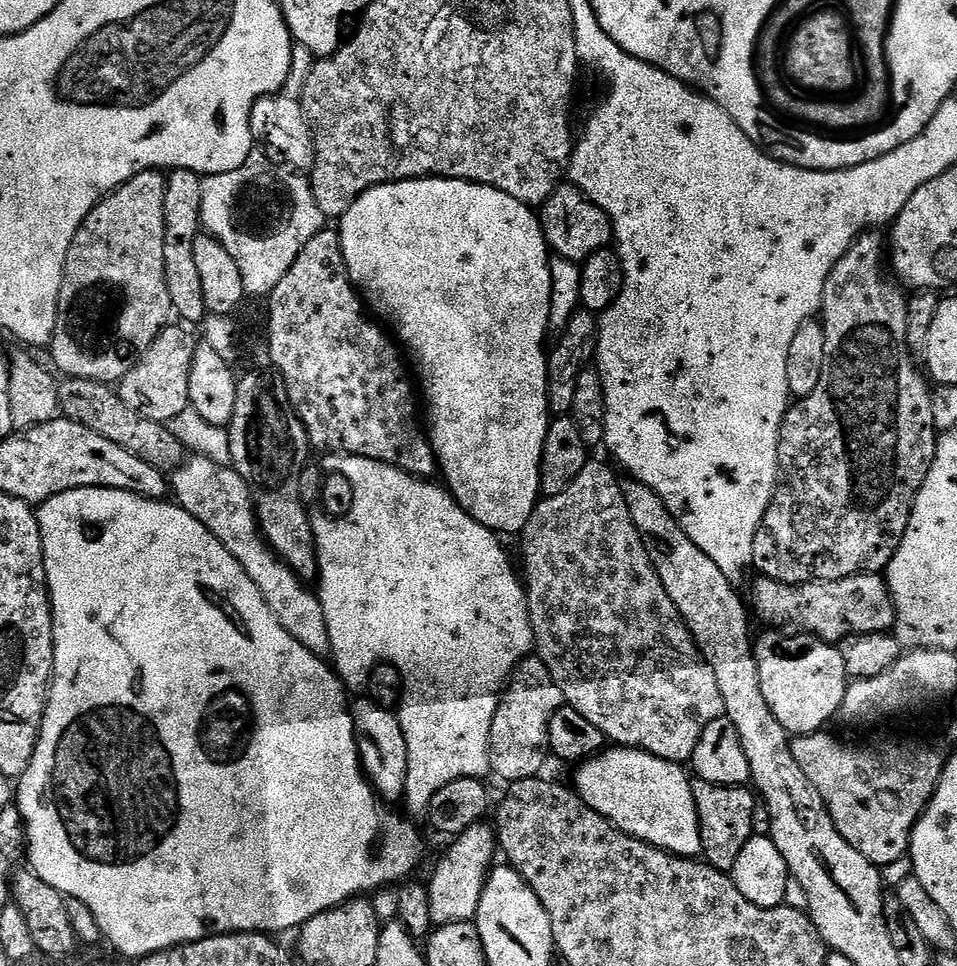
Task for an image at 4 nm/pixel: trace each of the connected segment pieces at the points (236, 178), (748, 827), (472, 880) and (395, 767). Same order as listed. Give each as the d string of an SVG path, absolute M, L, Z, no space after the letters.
M253 155L238 170L230 170L226 174L214 174L202 179L202 210L200 223L203 231L212 236L238 262L238 270L242 274L242 286L249 297L267 297L286 278L286 270L294 266L294 258L326 226L326 217L318 206L312 193L312 185L307 175L293 172L274 160L269 160L267 155Z
M697 779L693 783L692 794L698 810L700 837L704 847L703 859L713 868L723 869L731 865L742 850L742 846L746 846L746 842L754 834L752 827L754 826L754 806L758 803L757 797L753 789L748 786L707 784L702 779Z
M481 822L470 826L451 841L448 856L440 860L440 865L432 872L432 881L426 887L430 898L430 918L433 925L453 924L463 920L472 920L478 908L478 902L493 867L492 859L498 856L498 841L495 831Z
M371 698L363 699L351 701L350 704L352 722L356 730L356 748L360 751L361 769L369 784L385 801L399 801L404 795L408 773L408 751L400 717L393 709L384 708Z

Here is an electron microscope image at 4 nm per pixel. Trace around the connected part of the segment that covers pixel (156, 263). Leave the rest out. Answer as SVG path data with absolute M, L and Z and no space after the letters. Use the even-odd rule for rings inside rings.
M143 172L98 202L82 222L62 278L58 322L52 335L52 360L68 378L115 385L174 316L166 286L165 173Z

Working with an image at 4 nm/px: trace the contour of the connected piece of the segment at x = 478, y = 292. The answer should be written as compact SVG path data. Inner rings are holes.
M425 178L425 179L423 179L423 180L398 180L398 181L396 181L396 183L395 183L395 184L379 184L379 185L378 185L378 187L377 187L377 188L371 188L371 189L370 189L370 190L366 190L366 191L365 191L365 192L364 192L364 193L363 193L363 194L361 194L361 196L360 196L360 197L359 197L359 198L357 198L357 199L356 199L356 201L354 201L354 202L353 202L353 204L352 204L352 205L351 205L351 206L350 206L350 210L346 210L346 214L345 214L345 215L344 215L344 216L341 216L341 217L339 217L339 220L338 220L338 231L339 231L339 234L340 234L340 237L341 237L341 238L342 238L342 254L343 254L343 255L344 255L344 257L345 257L345 258L346 258L346 266L347 266L347 267L348 267L348 273L349 273L349 274L350 274L350 278L351 278L351 279L352 279L352 283L353 283L353 284L355 284L355 285L356 285L356 287L357 287L357 289L359 289L359 291L360 291L360 292L361 292L361 293L362 293L362 296L363 296L363 299L364 299L364 300L365 300L365 301L367 301L367 303L368 303L368 304L369 304L369 305L370 305L370 308L371 308L371 311L372 311L372 312L373 312L373 313L375 313L375 315L376 315L376 316L377 316L377 317L379 317L379 319L380 319L380 320L381 320L381 321L383 321L383 323L384 323L384 324L385 324L385 325L388 325L388 324L392 324L392 328L393 328L393 329L392 329L392 328L391 328L391 331L392 331L392 332L393 332L393 333L394 333L394 336L395 336L395 339L396 339L396 340L397 340L397 341L399 341L399 343L400 343L400 344L401 344L401 345L403 345L403 347L404 347L404 348L405 348L405 349L406 349L406 352L407 352L407 348L406 348L406 347L408 347L408 352L409 352L409 353L408 353L408 352L407 352L407 355L408 355L408 356L409 356L409 357L410 357L410 360L411 360L411 356L410 356L410 355L412 355L412 360L413 360L413 362L414 362L414 363L416 363L416 372L417 372L417 373L416 373L416 372L415 372L415 375L416 375L416 376L417 376L417 377L418 377L418 384L419 384L419 387L420 387L420 388L421 388L421 389L422 389L422 400L423 400L423 403L424 403L424 400L425 400L425 402L426 402L426 403L428 403L428 408L429 408L429 410L430 410L430 411L432 411L432 428L431 428L431 424L430 424L430 439L431 439L431 441L432 441L432 448L433 448L433 449L434 449L434 451L436 451L436 452L437 452L437 453L438 453L438 454L439 454L439 455L440 455L440 456L441 456L441 457L444 457L444 456L448 456L448 455L452 455L452 456L456 456L456 461L454 461L454 462L453 462L453 464L452 464L452 469L450 469L450 470L449 470L449 472L448 472L448 476L449 476L449 478L450 478L450 479L452 479L452 484L451 484L451 483L450 483L450 491L451 491L451 493L452 493L452 495L453 495L453 496L455 496L455 498L456 498L456 501L457 501L457 502L459 502L459 503L460 503L460 504L462 504L462 505L465 505L465 506L467 506L467 510L468 510L468 513L469 513L469 514L470 514L470 515L471 515L471 516L473 516L473 518L475 518L475 520L477 520L477 521L478 521L478 522L482 522L482 526L486 526L486 527L487 527L487 528L488 528L488 529L489 529L489 530L490 530L490 531L491 531L491 532L495 532L495 533L497 533L497 534L505 534L505 533L504 533L504 532L516 532L516 534L520 534L520 533L523 533L523 530L524 530L524 527L526 527L526 525L527 525L527 524L528 524L528 523L529 523L529 522L530 522L530 521L531 521L531 518L532 518L532 512L533 512L533 511L534 511L534 510L535 510L535 508L536 508L536 505L537 505L537 503L538 503L538 501L539 501L539 500L540 500L540 499L541 499L541 496L542 496L542 493L541 493L541 490L540 490L540 467L541 467L541 466L542 466L542 450L543 450L543 449L544 449L544 443L545 443L545 442L546 442L546 434L547 434L547 433L548 433L548 425L549 425L549 423L550 423L550 413L549 413L549 410L548 410L548 357L549 357L549 353L548 353L548 352L547 352L547 351L546 351L546 348L545 348L545 352L544 352L544 339L546 339L546 338L547 338L547 336L550 336L550 329L549 329L549 327L548 327L548 323L549 323L549 322L550 322L550 302L551 302L551 266L550 266L550 264L549 264L549 261L550 261L550 249L549 249L549 247L548 247L548 239L547 239L547 238L545 238L545 236L544 236L544 227L542 227L542 226L541 226L541 225L540 225L540 217L539 217L539 215L537 215L537 213L536 213L536 212L535 212L535 211L533 211L533 209L532 209L532 208L531 208L531 207L529 207L529 205L526 205L526 204L523 204L523 203L522 203L522 202L518 202L518 198L510 198L510 194L506 194L506 193L505 193L505 192L503 192L503 191L502 191L502 190L498 190L498 189L497 189L497 188L491 188L491 187L490 187L490 186L486 186L486 185L485 185L485 184L471 184L471 183L470 183L470 181L468 181L468 180L445 180L445 179L443 179L443 178Z

